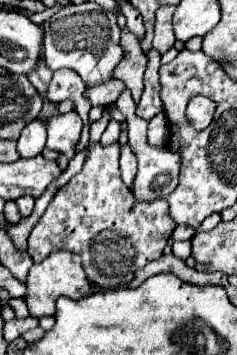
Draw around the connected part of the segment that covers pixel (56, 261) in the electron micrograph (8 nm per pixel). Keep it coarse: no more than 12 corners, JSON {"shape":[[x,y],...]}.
{"shape":[[51,252],[27,274],[25,302],[53,316],[59,296],[83,298],[91,284],[81,256]]}

